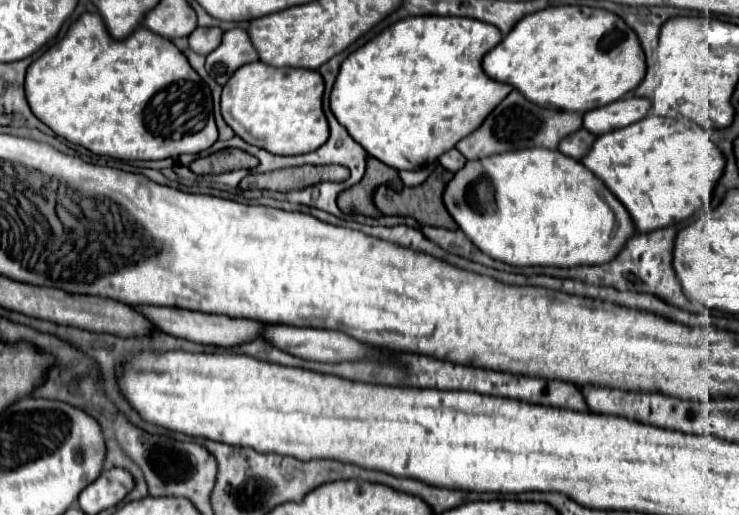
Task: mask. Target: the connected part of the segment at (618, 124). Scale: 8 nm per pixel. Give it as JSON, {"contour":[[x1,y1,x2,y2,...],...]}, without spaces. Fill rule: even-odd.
{"contour":[[626,98,616,100,612,104,606,104,602,108,594,108,584,114,584,128,592,134,600,136,604,132,612,132,618,128,624,128,628,124,634,124,642,120,650,112,650,100,648,98]]}

